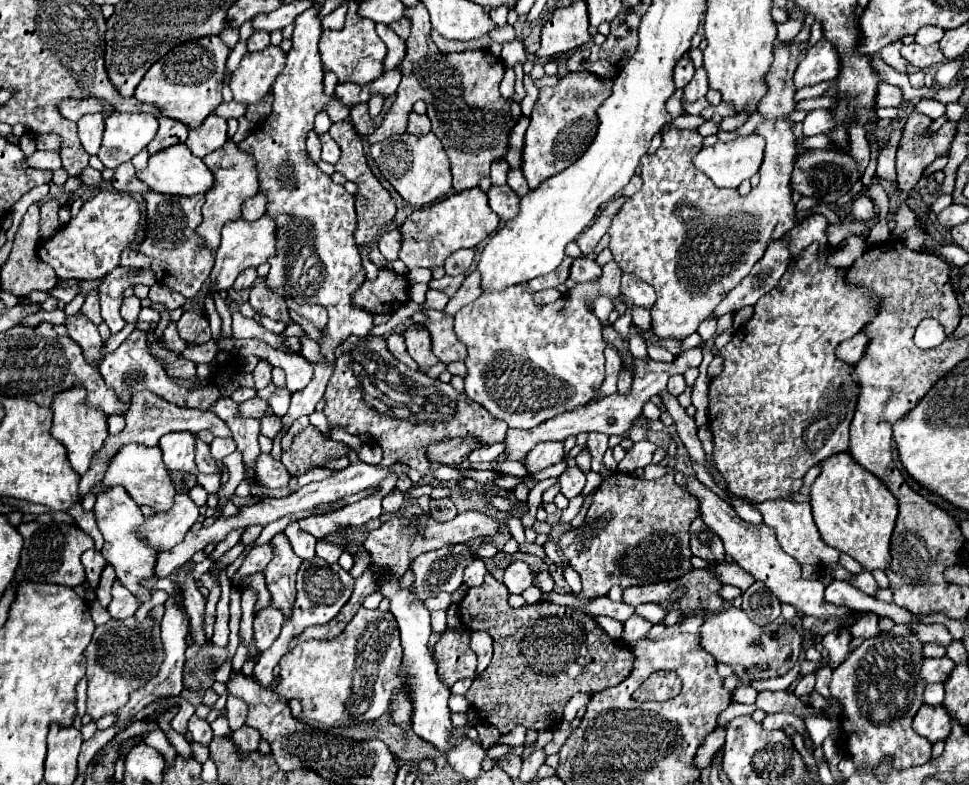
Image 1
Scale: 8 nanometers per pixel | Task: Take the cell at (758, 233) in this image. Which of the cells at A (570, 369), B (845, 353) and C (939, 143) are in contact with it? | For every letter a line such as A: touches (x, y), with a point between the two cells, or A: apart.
A: touches (617, 265)
B: apart
C: apart

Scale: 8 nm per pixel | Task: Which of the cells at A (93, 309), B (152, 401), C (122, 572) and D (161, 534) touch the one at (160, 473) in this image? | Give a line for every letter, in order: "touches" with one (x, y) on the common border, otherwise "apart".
A: apart
B: touches (120, 449)
C: touches (125, 491)
D: touches (170, 507)

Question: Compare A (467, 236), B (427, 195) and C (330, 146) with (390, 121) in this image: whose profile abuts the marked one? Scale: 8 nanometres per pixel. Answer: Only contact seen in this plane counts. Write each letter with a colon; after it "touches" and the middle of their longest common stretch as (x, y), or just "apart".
A: touches (466, 189)
B: touches (446, 154)
C: apart

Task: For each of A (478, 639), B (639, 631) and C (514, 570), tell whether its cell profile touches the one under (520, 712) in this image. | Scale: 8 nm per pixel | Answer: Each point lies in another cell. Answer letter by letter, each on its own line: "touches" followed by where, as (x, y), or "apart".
A: touches (492, 646)
B: touches (625, 642)
C: touches (505, 586)

